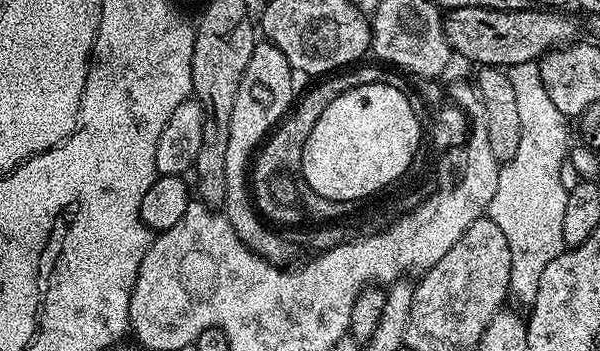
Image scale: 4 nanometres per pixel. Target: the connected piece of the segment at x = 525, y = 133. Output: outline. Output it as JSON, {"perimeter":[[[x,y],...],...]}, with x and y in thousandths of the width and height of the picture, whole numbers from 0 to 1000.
{"perimeter":[[[895,177],[858,182],[847,191],[852,251],[858,251],[858,299],[865,308],[865,425],[850,462],[832,490],[832,536],[818,558],[812,618],[832,638],[838,672],[845,672],[845,707],[852,707],[850,840],[887,875],[892,832],[898,832],[898,786],[905,764],[943,709],[938,684],[938,613],[945,593],[948,547],[932,513],[932,479],[947,453],[950,339],[925,308],[912,251],[905,251],[905,217]]]}

